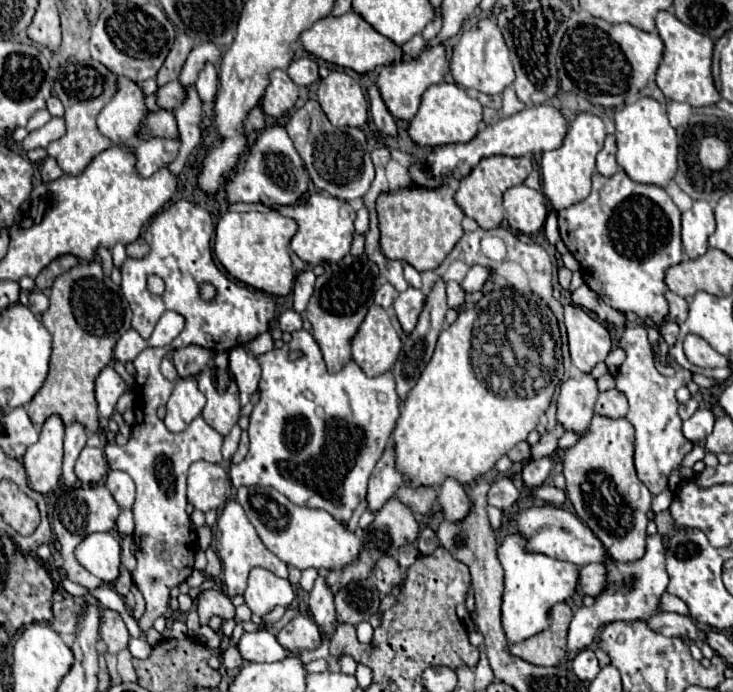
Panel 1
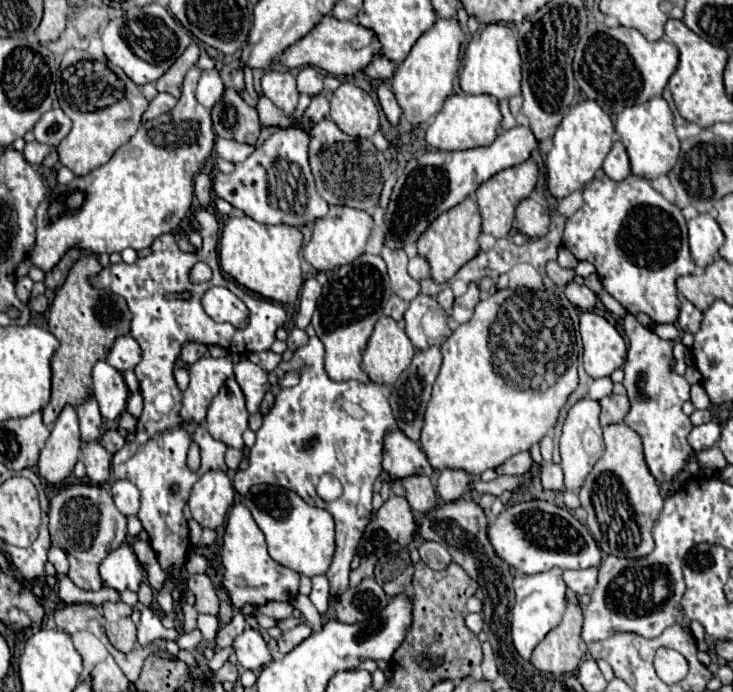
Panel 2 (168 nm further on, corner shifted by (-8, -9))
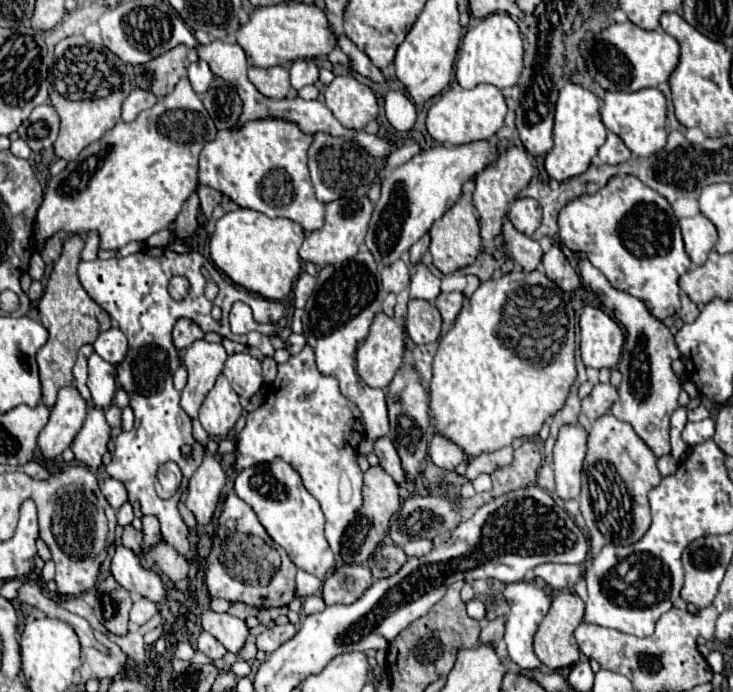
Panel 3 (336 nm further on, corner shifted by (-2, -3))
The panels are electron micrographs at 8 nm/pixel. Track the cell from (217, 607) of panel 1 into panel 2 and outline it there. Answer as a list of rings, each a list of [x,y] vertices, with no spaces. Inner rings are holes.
[[[190,575],[188,579],[188,591],[194,595],[194,607],[198,613],[218,615],[218,595],[212,587],[212,581],[208,575]]]

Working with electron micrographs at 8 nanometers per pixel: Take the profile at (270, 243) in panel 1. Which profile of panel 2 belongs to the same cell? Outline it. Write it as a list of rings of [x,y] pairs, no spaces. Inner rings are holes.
[[[232,217],[220,239],[220,267],[234,277],[242,287],[278,301],[294,303],[298,291],[304,283],[300,269],[300,249],[302,249],[302,231],[290,225],[264,225],[250,217]]]

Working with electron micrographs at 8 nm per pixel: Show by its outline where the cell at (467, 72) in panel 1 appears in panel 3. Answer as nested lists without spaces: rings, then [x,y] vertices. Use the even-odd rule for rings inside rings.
[[[494,13],[480,21],[476,27],[470,27],[462,39],[458,63],[456,63],[456,81],[464,89],[474,89],[480,83],[490,83],[498,89],[512,87],[518,83],[522,71],[522,39],[518,25],[506,13]]]

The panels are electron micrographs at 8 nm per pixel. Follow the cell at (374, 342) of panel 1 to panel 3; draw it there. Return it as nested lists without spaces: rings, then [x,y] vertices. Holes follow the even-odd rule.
[[[378,313],[370,325],[370,335],[358,347],[356,371],[370,385],[384,389],[404,359],[404,329],[392,317]]]

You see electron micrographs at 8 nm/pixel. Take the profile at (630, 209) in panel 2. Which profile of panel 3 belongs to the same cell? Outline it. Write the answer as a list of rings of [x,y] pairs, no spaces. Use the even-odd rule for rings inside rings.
[[[614,175],[602,189],[598,189],[598,193],[576,197],[562,209],[558,217],[558,229],[560,241],[570,251],[584,251],[590,263],[606,275],[610,285],[644,301],[650,309],[650,315],[654,315],[658,321],[664,321],[680,309],[678,277],[690,269],[690,257],[684,251],[680,225],[670,203],[660,193],[654,193],[654,189],[648,185],[642,185],[638,177]]]

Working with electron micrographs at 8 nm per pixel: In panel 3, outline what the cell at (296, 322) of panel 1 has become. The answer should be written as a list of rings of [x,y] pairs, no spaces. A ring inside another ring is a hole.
[[[290,333],[290,337],[286,339],[286,349],[288,349],[288,353],[290,353],[290,355],[294,355],[294,353],[302,351],[302,347],[304,347],[304,345],[306,345],[306,339],[304,339],[304,335]]]

